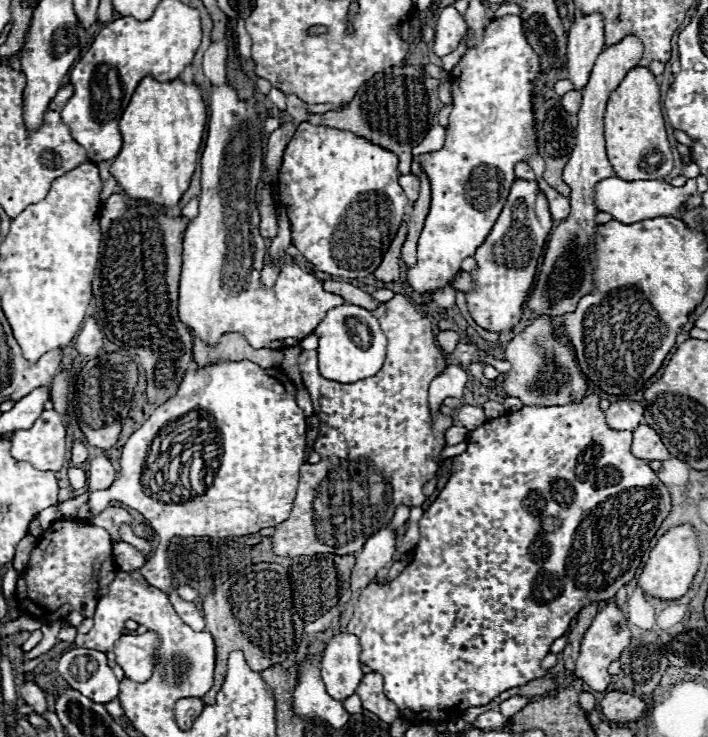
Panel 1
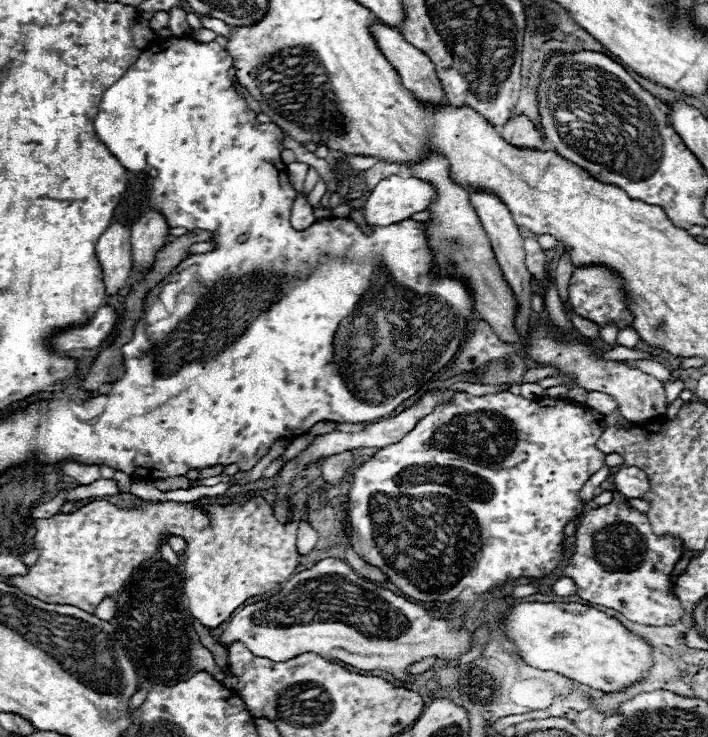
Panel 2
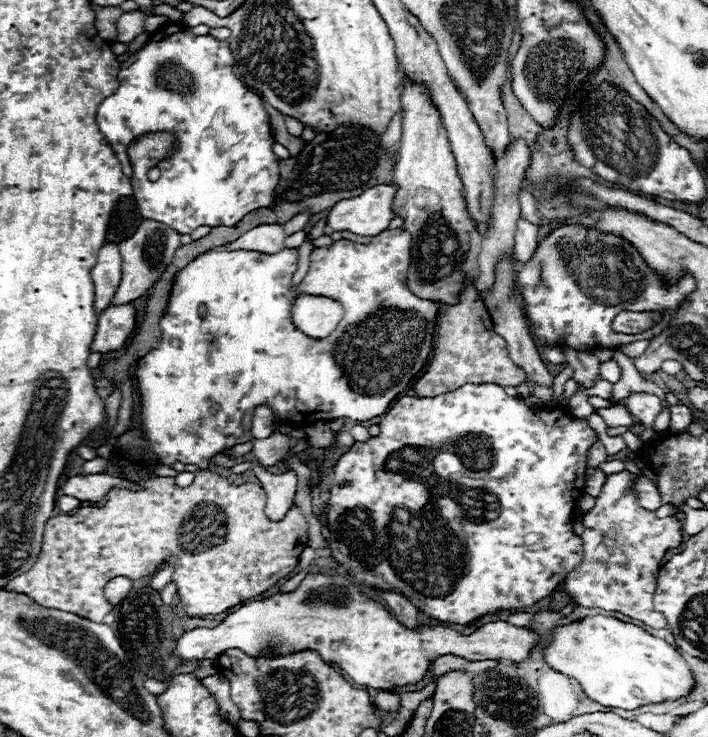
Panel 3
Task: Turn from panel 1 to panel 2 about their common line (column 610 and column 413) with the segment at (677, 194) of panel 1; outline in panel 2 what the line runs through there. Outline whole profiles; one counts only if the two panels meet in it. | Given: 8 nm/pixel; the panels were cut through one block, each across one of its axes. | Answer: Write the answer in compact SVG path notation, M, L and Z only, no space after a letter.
M388 176L370 192L370 198L364 204L364 218L370 226L390 226L400 220L408 220L416 212L424 212L434 200L438 198L436 188L420 178L402 178L402 176Z

